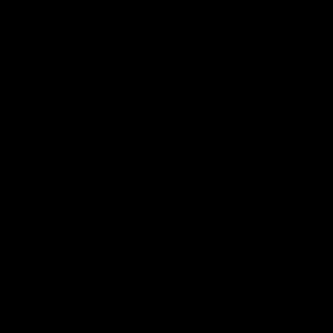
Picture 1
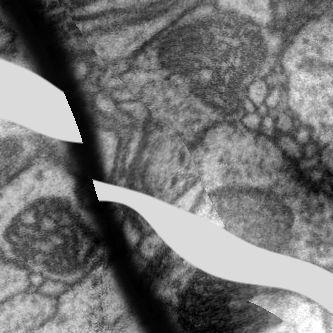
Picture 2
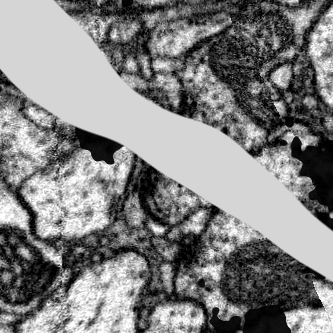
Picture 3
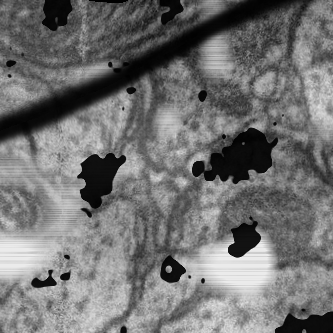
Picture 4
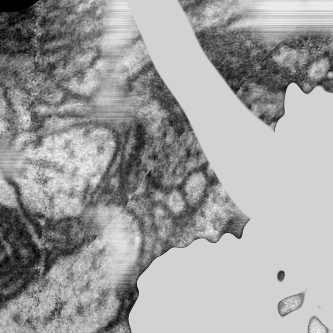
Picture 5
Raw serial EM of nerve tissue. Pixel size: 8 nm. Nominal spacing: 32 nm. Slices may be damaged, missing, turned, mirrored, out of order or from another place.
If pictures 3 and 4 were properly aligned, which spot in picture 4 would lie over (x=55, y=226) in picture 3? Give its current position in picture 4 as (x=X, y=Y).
(x=54, y=163)

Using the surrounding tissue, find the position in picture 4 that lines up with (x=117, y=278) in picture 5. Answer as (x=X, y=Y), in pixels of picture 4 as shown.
(x=128, y=263)

